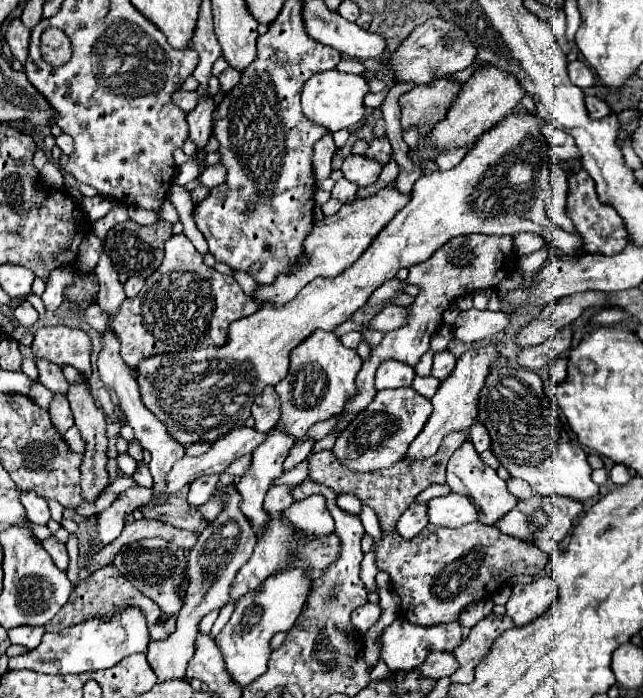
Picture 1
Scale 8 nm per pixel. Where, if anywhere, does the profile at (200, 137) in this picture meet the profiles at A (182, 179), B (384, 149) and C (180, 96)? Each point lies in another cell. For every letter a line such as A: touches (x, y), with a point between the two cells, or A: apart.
A: touches (197, 165)
B: apart
C: touches (195, 107)

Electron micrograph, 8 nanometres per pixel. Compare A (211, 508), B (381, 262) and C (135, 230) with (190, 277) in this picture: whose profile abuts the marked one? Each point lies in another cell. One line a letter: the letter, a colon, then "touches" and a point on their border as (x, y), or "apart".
A: apart
B: touches (202, 347)
C: touches (162, 258)

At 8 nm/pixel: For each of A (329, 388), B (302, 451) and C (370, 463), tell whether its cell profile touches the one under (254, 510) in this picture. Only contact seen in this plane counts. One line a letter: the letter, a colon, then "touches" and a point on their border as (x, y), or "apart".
A: touches (288, 432)
B: touches (287, 455)
C: apart

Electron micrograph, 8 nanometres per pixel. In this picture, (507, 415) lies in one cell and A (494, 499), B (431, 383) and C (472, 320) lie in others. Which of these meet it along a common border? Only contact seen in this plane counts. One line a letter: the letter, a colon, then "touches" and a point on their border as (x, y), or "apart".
A: touches (524, 481)
B: apart
C: apart

